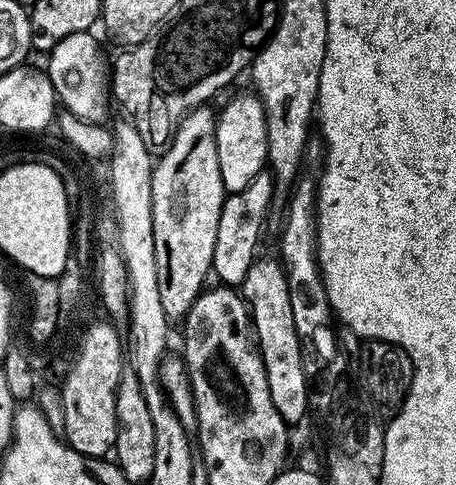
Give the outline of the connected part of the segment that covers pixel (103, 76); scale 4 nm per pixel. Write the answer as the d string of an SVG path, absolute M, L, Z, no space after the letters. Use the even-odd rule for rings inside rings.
M83 31L64 37L49 51L46 74L51 79L59 104L82 120L103 124L108 115L110 81L108 63L93 32Z

